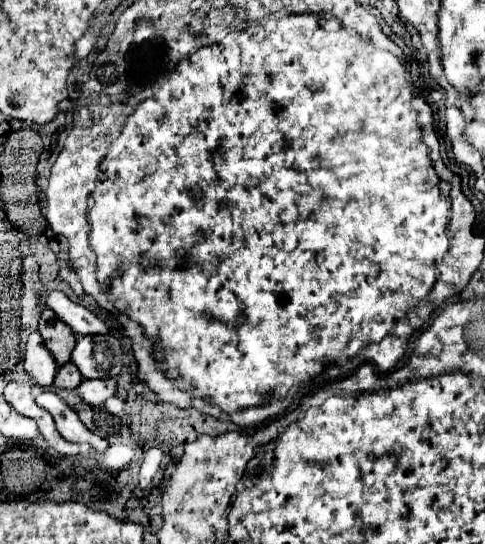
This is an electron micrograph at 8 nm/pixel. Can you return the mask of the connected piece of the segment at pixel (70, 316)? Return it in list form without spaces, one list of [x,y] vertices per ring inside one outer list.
[[[51,291],[49,293],[47,307],[65,325],[69,325],[73,329],[73,333],[79,335],[79,337],[83,337],[83,335],[99,335],[99,333],[103,335],[103,333],[109,331],[107,325],[101,319],[97,319],[89,309],[85,309],[85,307],[73,303],[73,301],[69,301],[65,297],[65,293],[61,293],[61,291]]]

